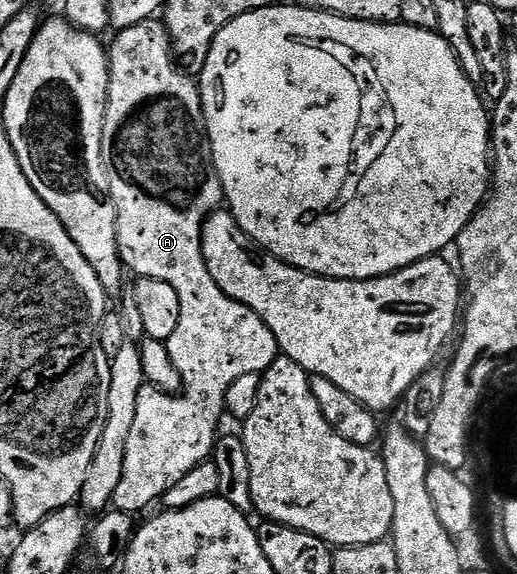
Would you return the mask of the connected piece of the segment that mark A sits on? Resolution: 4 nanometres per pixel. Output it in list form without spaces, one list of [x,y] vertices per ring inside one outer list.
[[[157,18],[146,19],[140,25],[121,28],[115,35],[118,36],[115,37],[114,44],[109,44],[108,47],[110,80],[107,89],[107,112],[104,113],[103,165],[107,171],[109,200],[115,205],[118,255],[127,272],[135,271],[135,276],[138,277],[168,281],[168,285],[172,285],[172,289],[176,289],[176,297],[180,297],[180,325],[176,325],[176,333],[172,333],[172,337],[166,340],[165,344],[171,355],[172,365],[179,371],[182,378],[182,390],[179,394],[166,394],[149,385],[142,386],[140,389],[140,397],[136,397],[136,422],[132,424],[132,429],[128,433],[128,449],[124,449],[124,473],[120,476],[120,486],[117,487],[112,500],[113,510],[137,516],[138,511],[152,506],[153,503],[157,504],[162,495],[168,493],[168,489],[172,489],[172,485],[176,485],[176,481],[182,480],[187,473],[192,473],[192,469],[196,469],[196,465],[207,462],[211,458],[214,444],[220,435],[218,422],[221,421],[222,415],[224,419],[226,394],[228,389],[232,389],[232,381],[236,381],[248,373],[261,375],[274,364],[275,359],[279,358],[280,352],[272,329],[268,329],[268,325],[264,325],[264,321],[255,311],[225,295],[220,289],[220,285],[216,285],[216,281],[212,281],[212,273],[208,273],[208,265],[204,261],[202,224],[212,212],[223,206],[224,196],[222,182],[214,168],[210,139],[206,136],[206,118],[202,112],[202,94],[198,91],[198,83],[176,62],[165,22],[159,21]]]

